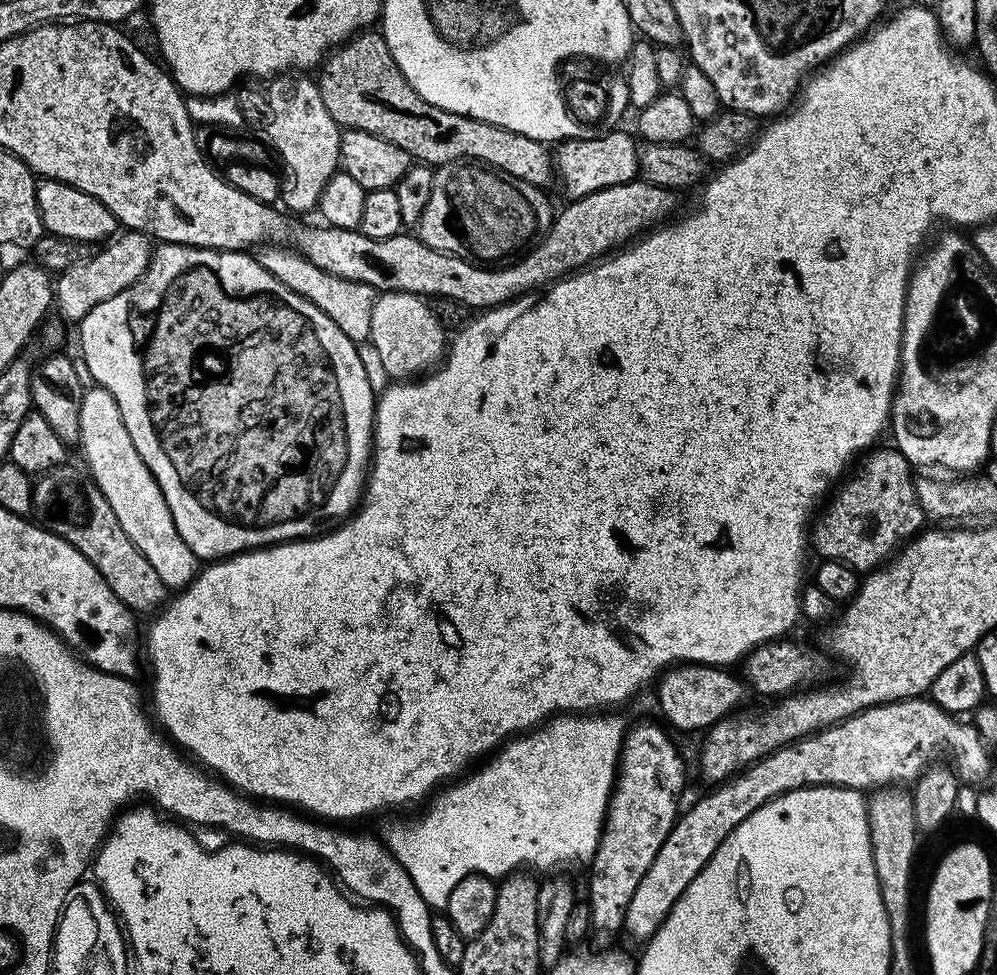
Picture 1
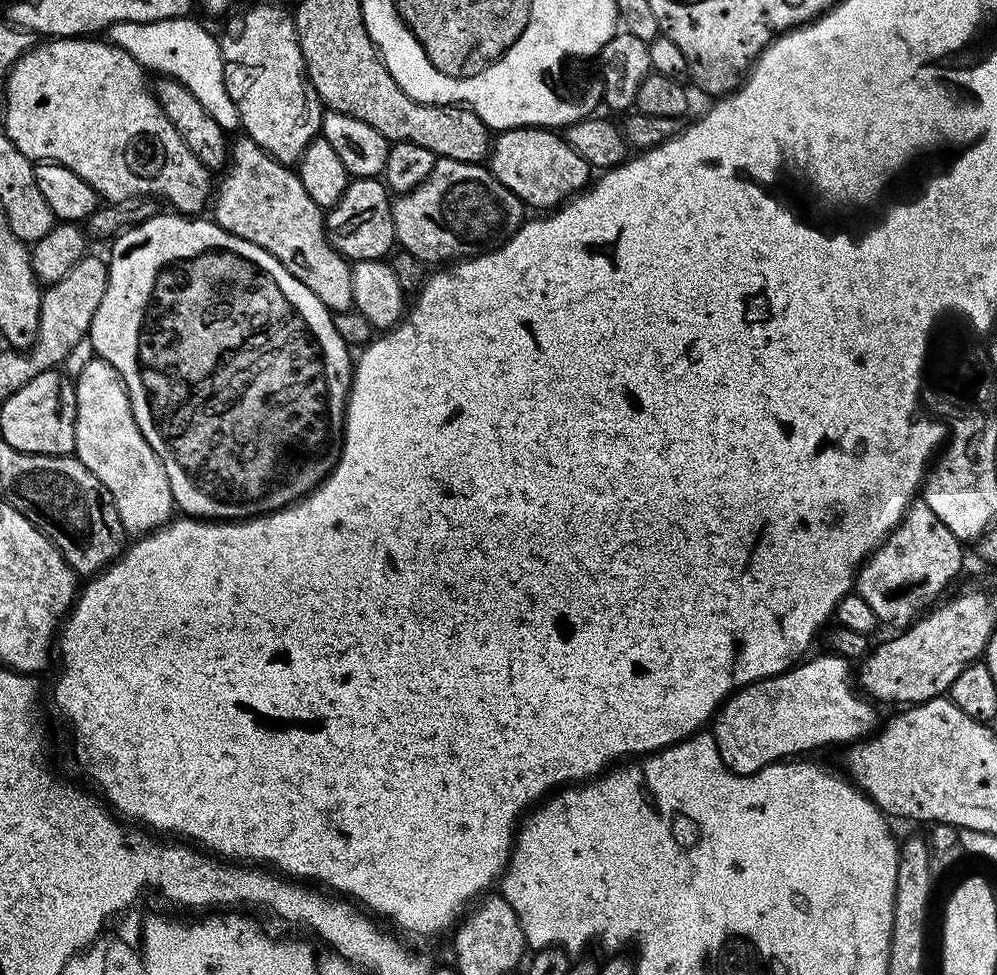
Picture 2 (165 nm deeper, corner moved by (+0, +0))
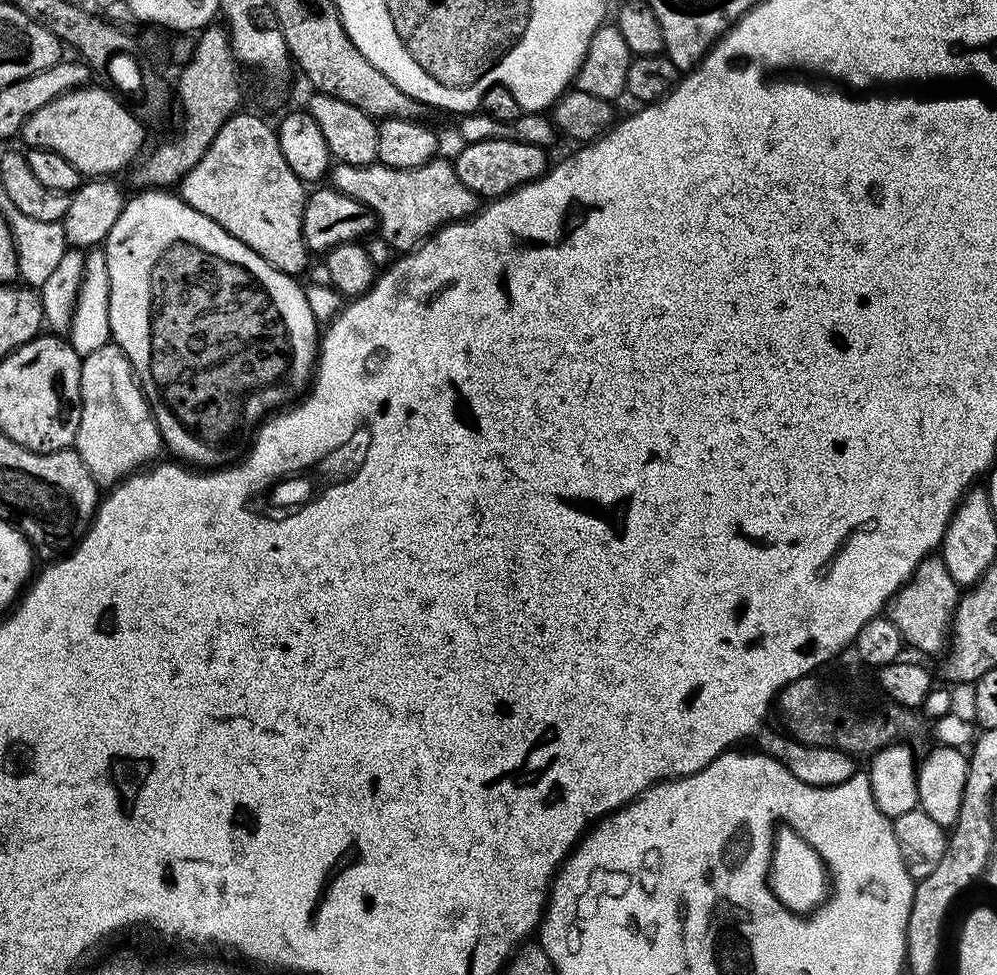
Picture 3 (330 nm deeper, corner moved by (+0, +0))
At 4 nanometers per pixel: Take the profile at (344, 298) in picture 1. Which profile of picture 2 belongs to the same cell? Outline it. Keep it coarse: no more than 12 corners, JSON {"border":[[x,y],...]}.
{"border":[[246,135],[215,223],[278,258],[329,312],[352,264],[299,175]]}

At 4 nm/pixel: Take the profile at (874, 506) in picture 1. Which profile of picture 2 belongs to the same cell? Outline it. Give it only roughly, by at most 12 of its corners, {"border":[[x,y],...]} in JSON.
{"border":[[917,498],[854,590],[902,630],[964,568],[961,540]]}

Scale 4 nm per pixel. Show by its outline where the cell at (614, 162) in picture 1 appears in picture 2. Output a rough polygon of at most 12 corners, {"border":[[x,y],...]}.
{"border":[[505,128],[486,164],[529,209],[552,210],[590,183],[551,128]]}

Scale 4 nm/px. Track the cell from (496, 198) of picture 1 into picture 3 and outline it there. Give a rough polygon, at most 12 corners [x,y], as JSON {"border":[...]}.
{"border":[[451,159],[414,170],[337,163],[330,184],[376,215],[400,254],[478,197]]}

